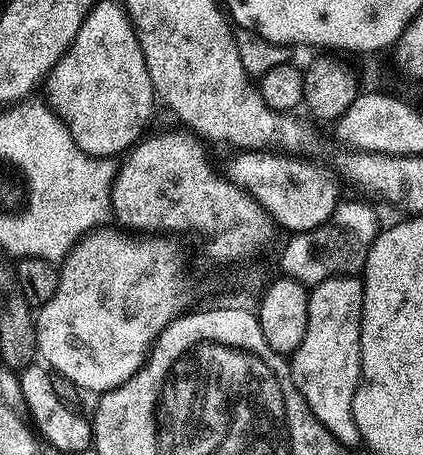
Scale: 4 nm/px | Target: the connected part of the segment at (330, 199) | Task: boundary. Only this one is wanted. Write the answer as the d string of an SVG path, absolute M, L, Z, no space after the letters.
M240 150L233 156L236 157L228 164L226 179L252 196L271 216L273 225L280 227L281 224L285 233L309 232L322 226L341 199L331 176L297 155L277 154L272 150Z

